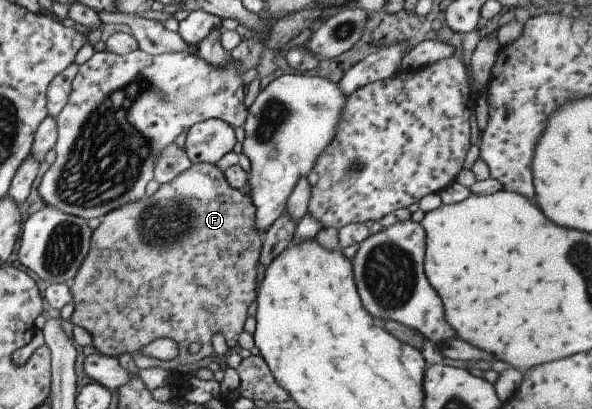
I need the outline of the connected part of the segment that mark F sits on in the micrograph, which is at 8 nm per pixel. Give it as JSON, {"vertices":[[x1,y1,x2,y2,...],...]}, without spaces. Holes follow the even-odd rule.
{"vertices":[[203,162,189,165,176,174,173,180,161,183,151,196,144,195,139,200,127,202,103,215,99,226,91,232,89,250,83,262,69,282,73,302,71,323,87,330,91,345,101,355,119,358,127,352,137,369,176,370,177,366,191,365,212,356,211,338,215,334,220,334,226,346,232,348,237,344,243,322,248,317,247,308,256,300,255,276,262,241,253,224,255,206,249,197,227,184,223,173,215,165],[143,282,153,284,151,290,167,290,167,302,155,306,153,310,137,304,119,304,119,294,107,294,113,288,123,288,125,302,125,288,143,288],[159,338,175,342,178,352,173,359,162,361,137,352],[195,341,201,344,201,349,196,354,189,354,187,346]]}

